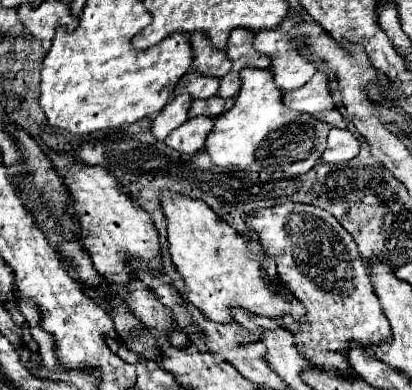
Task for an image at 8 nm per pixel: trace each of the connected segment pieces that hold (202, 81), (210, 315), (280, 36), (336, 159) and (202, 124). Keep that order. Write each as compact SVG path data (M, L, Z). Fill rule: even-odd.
M189 71L179 81L179 85L175 87L173 95L191 93L195 99L209 99L209 97L217 95L217 91L219 91L219 79L217 77L209 77L209 75L203 75L199 71Z
M163 191L161 211L167 221L169 255L185 283L183 297L207 319L217 323L231 323L231 307L243 307L257 315L277 319L283 315L291 315L293 319L303 317L305 309L301 301L295 301L279 289L271 289L269 285L273 285L273 277L263 279L263 275L273 275L275 263L267 259L259 241L237 233L205 201L181 193Z
M263 29L263 31L257 31L255 35L255 49L261 51L263 55L271 55L273 63L271 63L271 71L275 73L275 83L279 85L279 89L283 91L293 91L293 89L299 89L301 85L305 85L317 71L315 63L309 61L307 57L301 55L297 43L283 31L279 29Z
M331 129L327 139L327 149L321 157L325 163L343 163L351 161L359 153L359 139L347 129Z
M207 115L191 117L181 127L171 131L171 135L165 141L179 153L195 153L203 149L205 139L211 131L213 131L213 117Z

